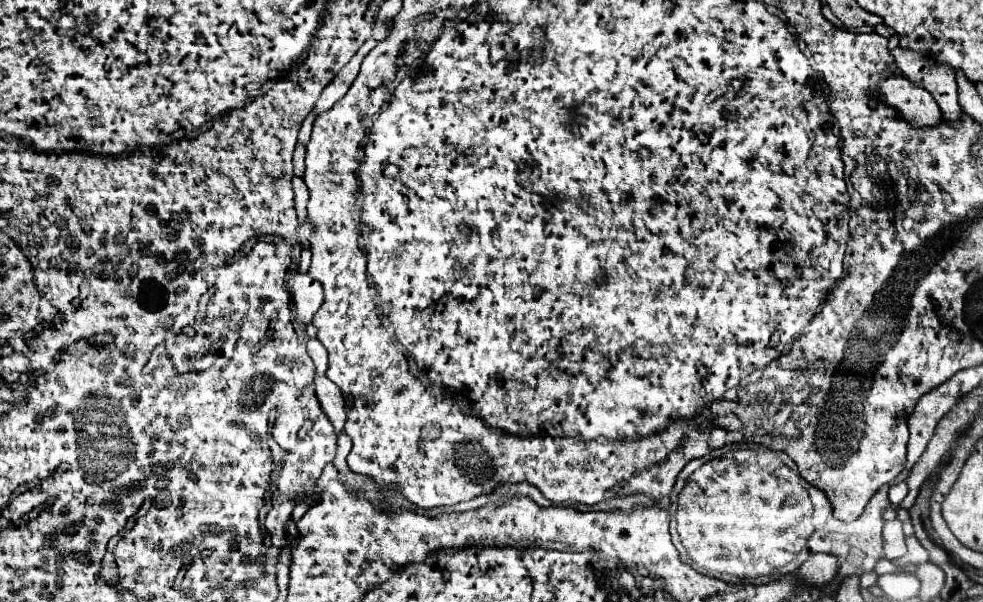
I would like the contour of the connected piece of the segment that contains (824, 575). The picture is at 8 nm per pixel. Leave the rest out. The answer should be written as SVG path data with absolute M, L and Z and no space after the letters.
M813 554L799 570L799 578L809 582L809 584L815 584L815 586L823 586L827 584L829 580L833 580L837 572L837 560L829 554Z

